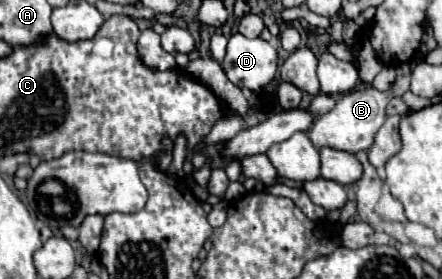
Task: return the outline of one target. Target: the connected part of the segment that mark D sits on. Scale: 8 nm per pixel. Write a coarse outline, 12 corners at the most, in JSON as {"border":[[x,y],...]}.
{"border":[[242,34],[228,40],[222,68],[258,92],[274,78],[276,48]]}

